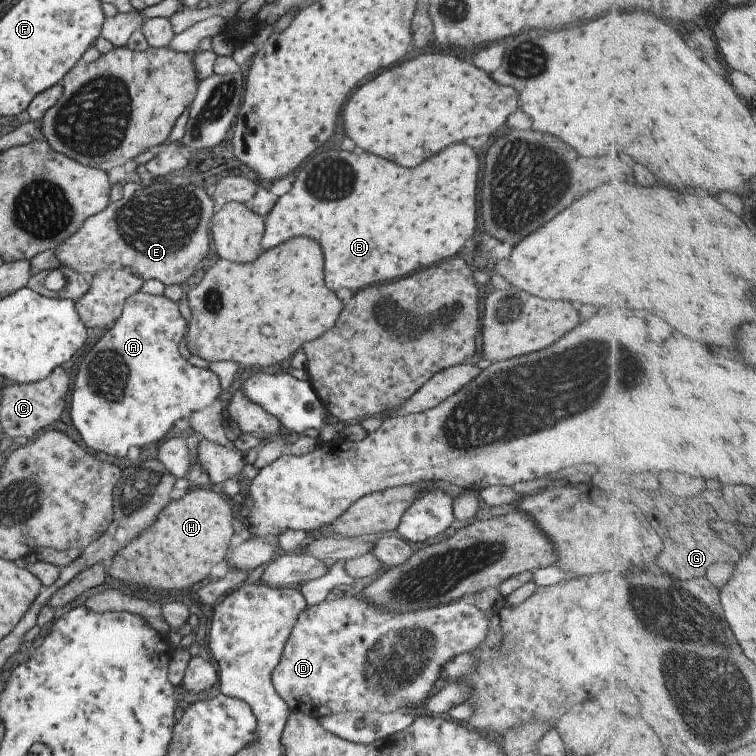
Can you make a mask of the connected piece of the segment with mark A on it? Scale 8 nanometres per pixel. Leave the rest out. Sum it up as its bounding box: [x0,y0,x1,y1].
[69,290,222,458]

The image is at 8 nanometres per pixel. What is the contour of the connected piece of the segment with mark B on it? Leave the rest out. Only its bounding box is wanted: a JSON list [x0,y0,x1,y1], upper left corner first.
[261,144,485,290]

